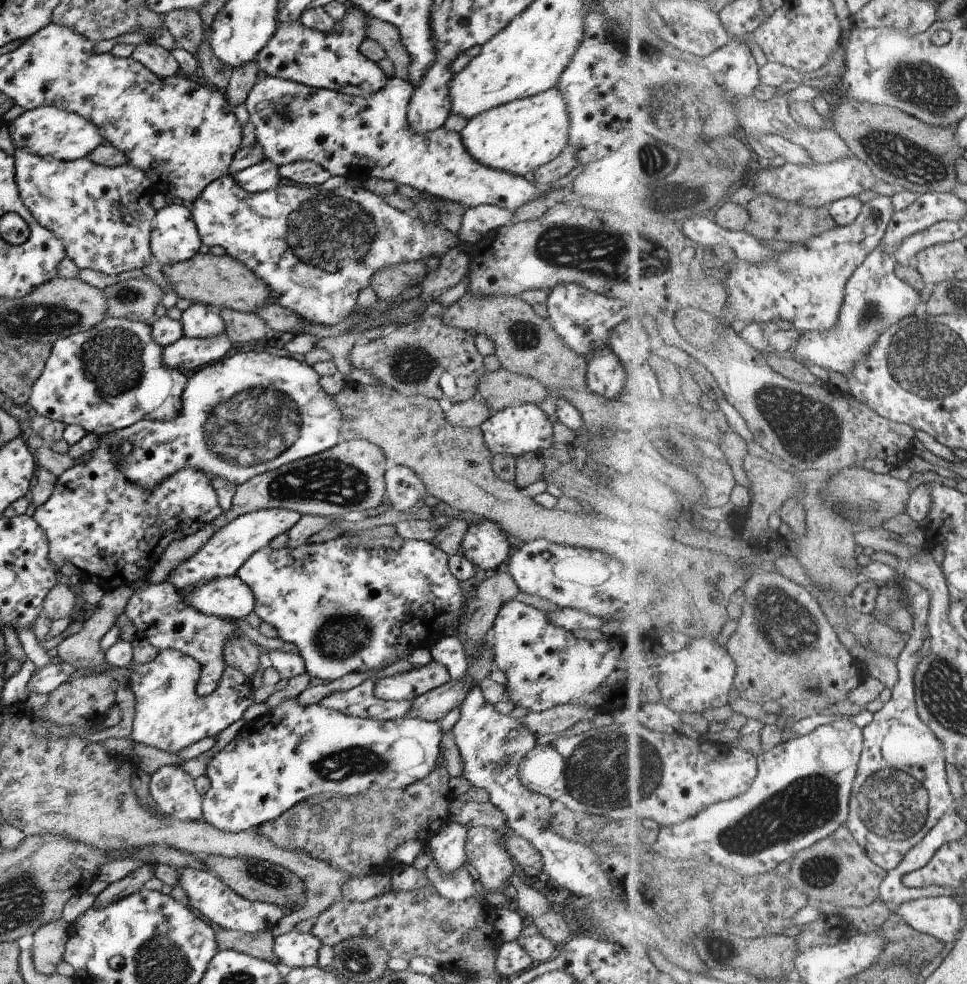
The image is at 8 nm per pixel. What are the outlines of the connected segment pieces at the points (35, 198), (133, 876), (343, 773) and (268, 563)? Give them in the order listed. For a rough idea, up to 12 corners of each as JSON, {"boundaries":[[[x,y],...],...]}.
{"boundaries":[[[14,148],[19,198],[77,268],[153,262],[152,183]],[[144,864],[95,895],[90,908],[137,892],[153,877],[153,864]],[[285,700],[209,758],[202,819],[238,833],[312,794],[401,789],[438,722]],[[427,541],[256,550],[253,612],[329,683],[431,647],[468,592]]]}

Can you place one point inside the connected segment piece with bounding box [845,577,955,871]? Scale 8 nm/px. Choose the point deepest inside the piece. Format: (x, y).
(901, 792)

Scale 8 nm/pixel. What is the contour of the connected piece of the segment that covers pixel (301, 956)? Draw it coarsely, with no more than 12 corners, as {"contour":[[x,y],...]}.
{"contour":[[295,928],[275,931],[272,952],[278,962],[316,965],[320,940]]}

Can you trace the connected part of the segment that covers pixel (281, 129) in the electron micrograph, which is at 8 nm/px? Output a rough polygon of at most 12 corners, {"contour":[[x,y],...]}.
{"contour":[[266,76],[243,104],[275,166],[512,213],[541,195],[414,133],[414,86],[361,98]]}

